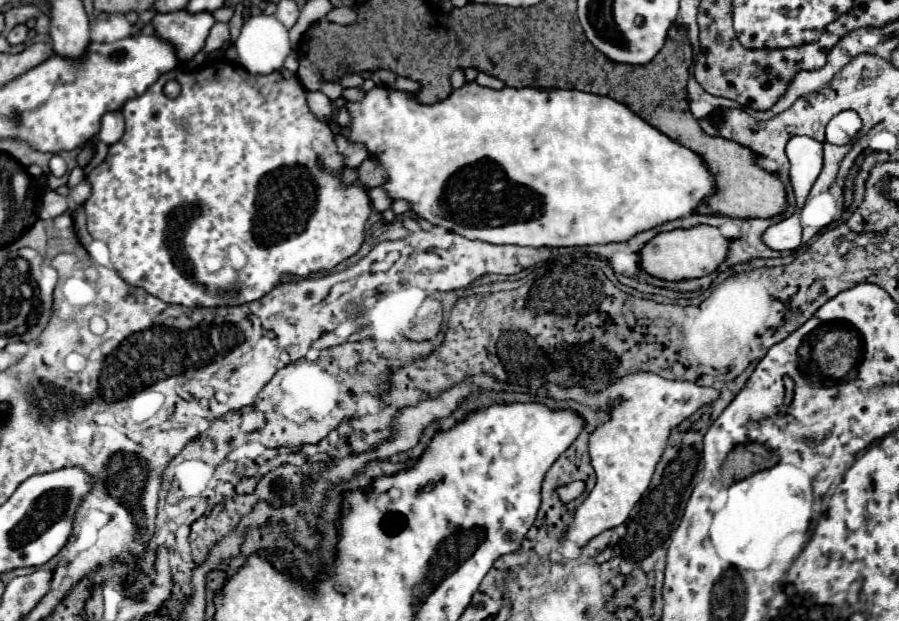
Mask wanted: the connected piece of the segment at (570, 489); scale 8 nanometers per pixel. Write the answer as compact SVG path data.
M570 481L570 483L562 485L562 487L558 487L556 493L558 493L558 497L560 497L562 503L570 503L576 497L580 497L584 493L584 489L586 489L586 483L584 481Z

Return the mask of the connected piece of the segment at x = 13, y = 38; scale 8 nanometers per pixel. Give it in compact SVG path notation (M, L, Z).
M16 25L10 33L8 33L8 43L10 45L18 45L18 43L24 43L28 39L28 27L26 25Z

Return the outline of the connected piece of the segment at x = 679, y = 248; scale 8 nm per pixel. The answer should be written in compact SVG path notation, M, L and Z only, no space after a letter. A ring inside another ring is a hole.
M696 225L690 229L674 229L666 233L658 233L652 237L642 249L640 249L640 269L666 279L666 281L682 281L682 279L694 279L704 277L724 261L728 253L728 239L718 231L718 227L710 225Z

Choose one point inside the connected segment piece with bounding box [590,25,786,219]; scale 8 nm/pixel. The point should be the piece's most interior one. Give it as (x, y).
(656, 91)

